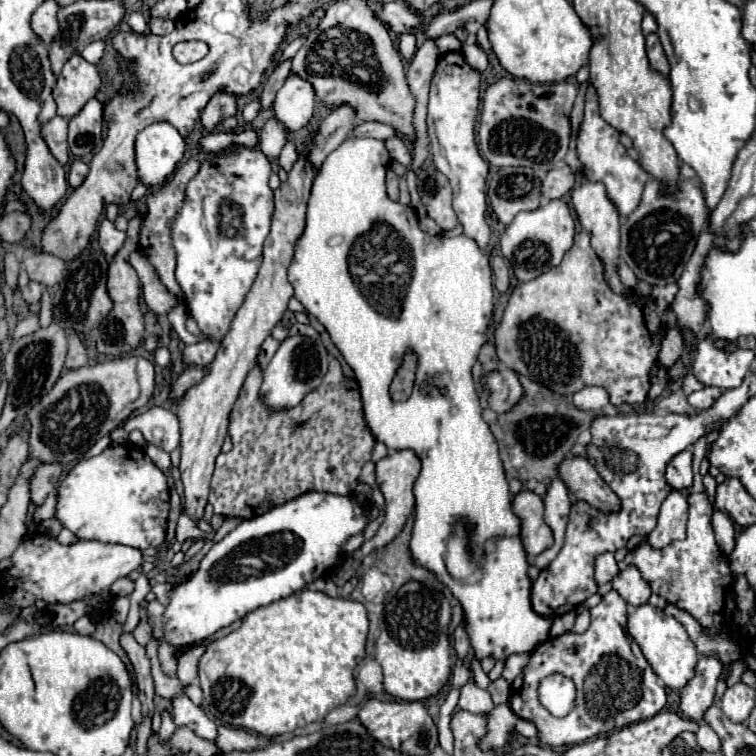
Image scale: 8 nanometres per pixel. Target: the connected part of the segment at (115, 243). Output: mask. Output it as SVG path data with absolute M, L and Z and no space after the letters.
M108 218L100 220L100 224L98 224L98 244L100 244L104 254L114 256L122 248L124 238L126 238L126 234L116 230L114 224Z

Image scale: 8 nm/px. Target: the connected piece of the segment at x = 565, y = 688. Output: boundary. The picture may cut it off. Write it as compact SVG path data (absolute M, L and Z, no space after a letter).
M550 676L540 686L540 700L542 706L556 718L564 718L574 710L574 698L576 698L576 686L566 676Z

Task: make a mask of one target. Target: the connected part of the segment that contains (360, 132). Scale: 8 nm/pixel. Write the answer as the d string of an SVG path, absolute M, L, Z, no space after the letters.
M360 122L354 126L352 136L368 136L368 138L376 138L376 140L388 140L392 136L396 136L396 130L388 124L380 124L380 122Z

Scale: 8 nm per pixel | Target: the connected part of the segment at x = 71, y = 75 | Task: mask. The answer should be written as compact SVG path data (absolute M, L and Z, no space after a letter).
M74 54L58 76L54 88L54 100L58 106L58 116L70 120L76 116L82 106L94 98L100 88L100 74L94 64L86 62L80 54Z

